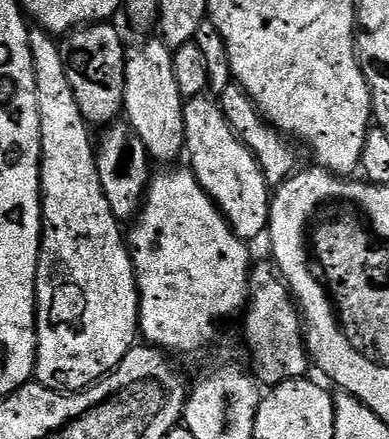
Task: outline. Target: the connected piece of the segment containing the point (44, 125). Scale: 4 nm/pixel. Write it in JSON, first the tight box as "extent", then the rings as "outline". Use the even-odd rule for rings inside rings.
{"extent":[29,28,141,392],"outline":[[[40,28],[30,29],[29,47],[31,60],[35,68],[35,92],[37,93],[37,107],[39,108],[39,128],[41,129],[41,255],[37,265],[37,364],[35,378],[40,385],[58,392],[76,392],[86,390],[93,383],[101,381],[105,375],[127,356],[139,338],[141,325],[141,297],[137,291],[137,277],[133,271],[133,255],[130,254],[126,235],[121,234],[122,223],[111,212],[111,204],[107,204],[107,196],[103,196],[103,184],[99,184],[97,171],[97,151],[94,139],[89,139],[91,127],[85,121],[83,112],[79,112],[79,104],[75,104],[75,92],[71,92],[71,80],[67,80],[67,68],[61,55],[58,39],[48,30]]]}

